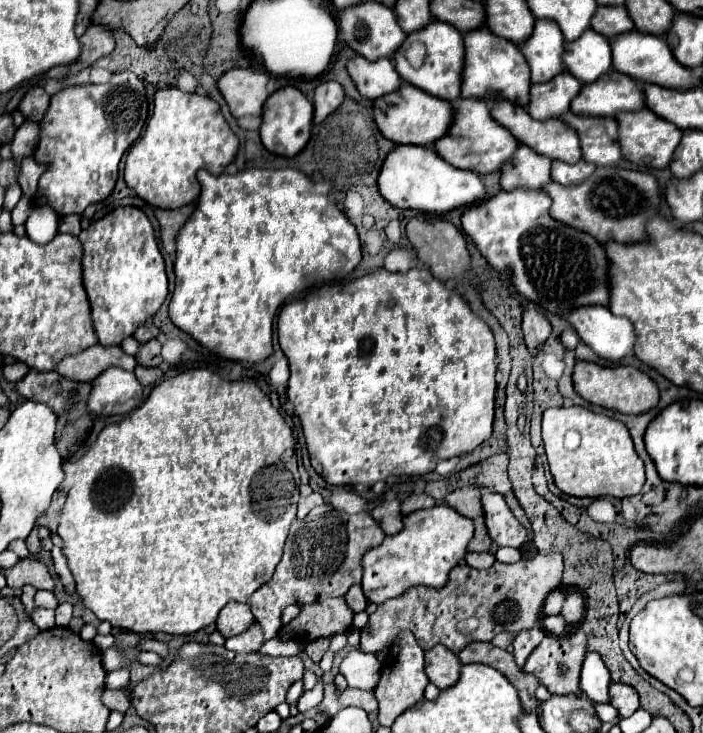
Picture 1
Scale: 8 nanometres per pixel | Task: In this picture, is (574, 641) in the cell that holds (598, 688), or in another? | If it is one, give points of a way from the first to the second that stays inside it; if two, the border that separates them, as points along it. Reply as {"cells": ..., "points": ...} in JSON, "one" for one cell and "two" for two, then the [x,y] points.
{"cells":"two","points":[[583,695],[582,689],[580,688],[580,676],[582,666],[584,663],[584,658],[586,657],[587,651]]}

